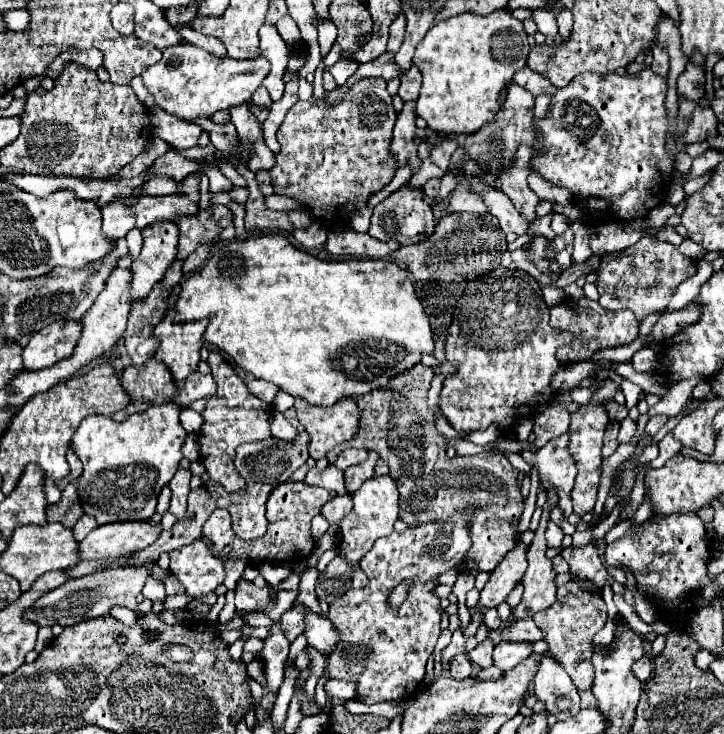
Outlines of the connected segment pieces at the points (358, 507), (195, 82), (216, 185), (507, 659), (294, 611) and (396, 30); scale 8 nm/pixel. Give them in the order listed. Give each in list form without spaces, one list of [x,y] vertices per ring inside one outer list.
[[[389,475],[367,479],[367,483],[363,483],[361,489],[353,493],[353,509],[349,515],[341,519],[341,543],[337,547],[339,555],[343,555],[347,563],[359,563],[361,557],[373,547],[373,543],[379,537],[393,533],[393,523],[399,519],[397,503],[399,503],[399,493],[395,481]]]
[[[181,43],[163,51],[163,59],[147,67],[141,79],[155,97],[157,109],[163,109],[177,119],[191,121],[195,117],[211,117],[215,111],[229,109],[251,99],[267,73],[269,63],[263,57],[251,61],[237,61],[231,57],[219,59],[191,43]]]
[[[201,163],[199,165],[199,169],[209,177],[209,189],[213,191],[213,193],[219,193],[219,191],[229,191],[231,187],[233,187],[233,183],[217,169],[217,165],[215,163]]]
[[[501,641],[493,649],[493,665],[501,671],[509,671],[533,653],[531,643],[507,643]]]
[[[295,605],[291,607],[283,617],[281,617],[281,629],[285,633],[285,637],[293,643],[305,629],[303,623],[303,615],[305,615],[305,605]]]
[[[399,15],[391,27],[389,27],[389,43],[387,43],[387,51],[399,51],[401,43],[403,43],[403,35],[405,35],[405,17]]]

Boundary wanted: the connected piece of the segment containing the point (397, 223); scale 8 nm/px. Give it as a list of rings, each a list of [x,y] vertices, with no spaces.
[[[409,183],[401,185],[373,209],[369,235],[373,235],[379,241],[399,241],[401,245],[413,245],[427,239],[435,229],[435,217],[431,205],[423,199],[425,199],[423,187],[411,187]]]

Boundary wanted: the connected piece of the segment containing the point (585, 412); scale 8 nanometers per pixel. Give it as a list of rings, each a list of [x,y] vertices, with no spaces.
[[[609,377],[603,381],[603,385],[595,391],[593,399],[583,405],[579,411],[571,413],[571,425],[569,425],[569,453],[573,455],[575,463],[577,463],[577,479],[571,491],[571,499],[573,499],[573,513],[577,515],[585,515],[587,511],[593,509],[595,499],[597,499],[597,487],[601,481],[601,447],[603,447],[603,435],[605,435],[605,427],[609,423],[609,415],[605,409],[605,403],[611,401],[615,397],[615,393],[619,391],[619,385]]]

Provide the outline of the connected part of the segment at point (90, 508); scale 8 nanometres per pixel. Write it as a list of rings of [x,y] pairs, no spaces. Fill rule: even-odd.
[[[151,403],[147,411],[129,415],[123,423],[115,423],[103,415],[89,415],[83,419],[79,429],[73,435],[73,449],[83,463],[83,475],[79,477],[79,497],[83,503],[83,511],[93,515],[99,525],[113,521],[137,521],[149,519],[155,513],[159,491],[173,479],[181,461],[181,447],[185,443],[187,431],[179,421],[181,407],[175,403]]]

